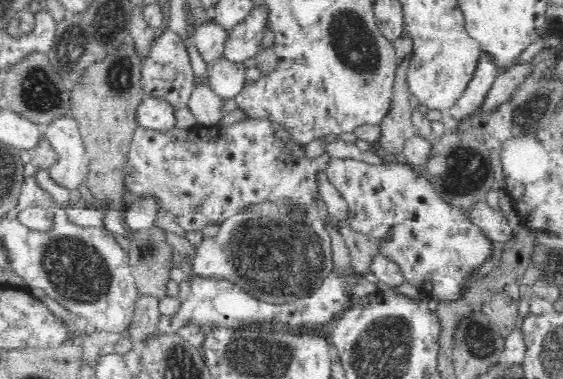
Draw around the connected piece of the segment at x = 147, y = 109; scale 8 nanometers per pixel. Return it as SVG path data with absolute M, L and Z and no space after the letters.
M145 97L137 109L137 122L144 128L167 132L175 128L176 109L166 99Z

